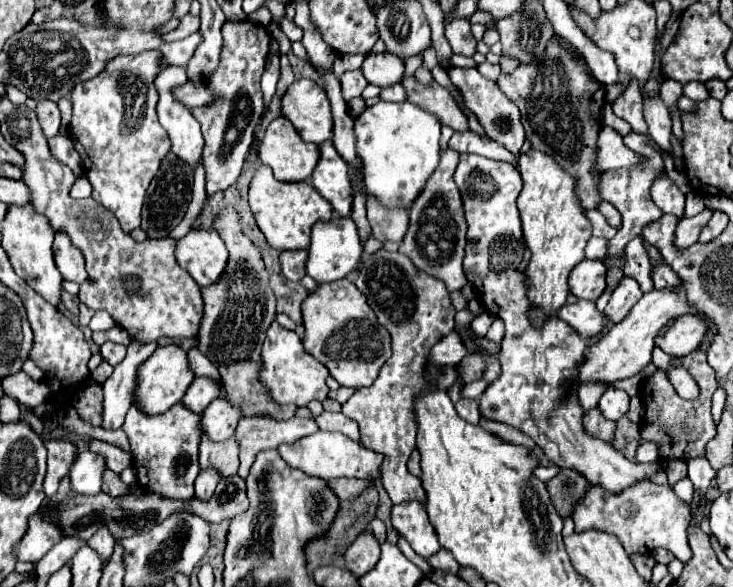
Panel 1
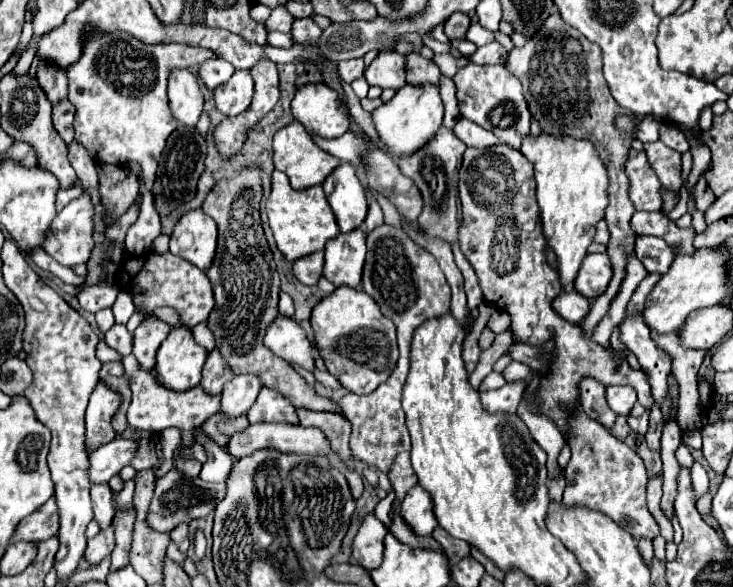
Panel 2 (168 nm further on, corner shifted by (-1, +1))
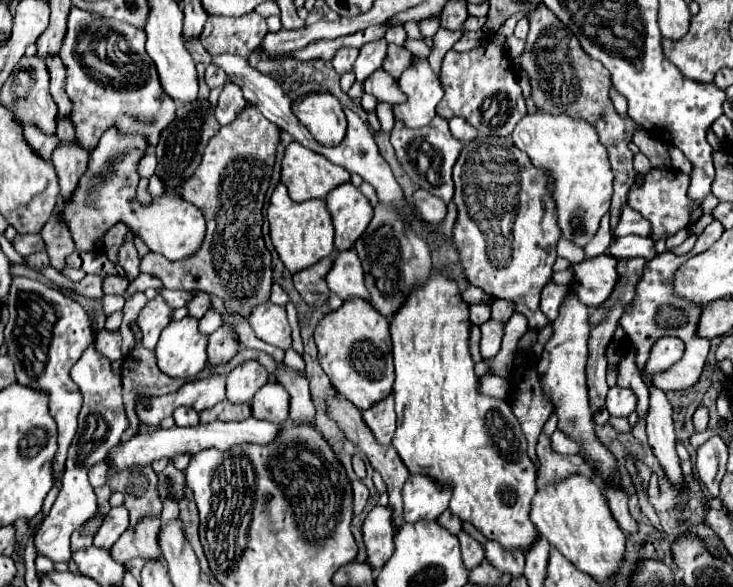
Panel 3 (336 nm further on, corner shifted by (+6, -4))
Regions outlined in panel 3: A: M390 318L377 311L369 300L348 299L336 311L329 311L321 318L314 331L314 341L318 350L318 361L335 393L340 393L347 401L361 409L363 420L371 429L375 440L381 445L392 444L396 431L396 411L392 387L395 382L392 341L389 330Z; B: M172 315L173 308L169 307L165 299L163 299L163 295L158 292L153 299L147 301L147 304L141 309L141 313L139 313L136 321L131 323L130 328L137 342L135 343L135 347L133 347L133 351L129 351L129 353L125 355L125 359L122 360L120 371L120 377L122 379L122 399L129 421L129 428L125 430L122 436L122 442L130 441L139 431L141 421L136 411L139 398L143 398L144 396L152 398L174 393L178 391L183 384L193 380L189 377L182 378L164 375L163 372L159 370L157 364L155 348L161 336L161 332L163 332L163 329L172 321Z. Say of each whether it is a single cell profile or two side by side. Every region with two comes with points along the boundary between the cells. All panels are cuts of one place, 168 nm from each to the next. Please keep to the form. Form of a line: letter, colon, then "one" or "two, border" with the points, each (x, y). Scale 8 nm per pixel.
A: two, border (391, 393), (376, 403), (362, 412)
B: two, border (136, 321), (141, 332), (141, 343), (154, 350)

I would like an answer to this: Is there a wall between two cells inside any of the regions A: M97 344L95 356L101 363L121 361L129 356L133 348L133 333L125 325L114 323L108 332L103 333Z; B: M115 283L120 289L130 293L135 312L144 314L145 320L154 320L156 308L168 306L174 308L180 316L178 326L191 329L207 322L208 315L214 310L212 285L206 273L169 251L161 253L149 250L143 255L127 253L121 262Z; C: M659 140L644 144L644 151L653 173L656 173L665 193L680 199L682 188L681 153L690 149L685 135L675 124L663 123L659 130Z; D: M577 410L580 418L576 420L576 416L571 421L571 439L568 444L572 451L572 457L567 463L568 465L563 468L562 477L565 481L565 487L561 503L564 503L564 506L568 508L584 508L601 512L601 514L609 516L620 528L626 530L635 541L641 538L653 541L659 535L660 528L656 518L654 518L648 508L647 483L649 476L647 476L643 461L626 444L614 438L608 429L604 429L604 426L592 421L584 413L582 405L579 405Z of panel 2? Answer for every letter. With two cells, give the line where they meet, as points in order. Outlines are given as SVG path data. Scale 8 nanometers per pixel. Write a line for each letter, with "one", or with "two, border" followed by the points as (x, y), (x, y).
A: two, border (102, 338), (106, 344), (115, 349), (122, 357)
B: one
C: two, border (659, 141), (670, 147), (680, 153)
D: one

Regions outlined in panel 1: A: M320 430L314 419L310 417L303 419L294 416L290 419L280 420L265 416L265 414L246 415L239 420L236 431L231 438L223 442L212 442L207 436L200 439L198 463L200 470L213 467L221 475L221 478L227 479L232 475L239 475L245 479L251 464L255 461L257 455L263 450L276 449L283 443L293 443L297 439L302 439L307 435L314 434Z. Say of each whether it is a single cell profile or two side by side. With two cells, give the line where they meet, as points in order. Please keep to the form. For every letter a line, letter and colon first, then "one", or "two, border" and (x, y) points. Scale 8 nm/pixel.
A: two, border (235, 433), (235, 438), (239, 444), (237, 474)

